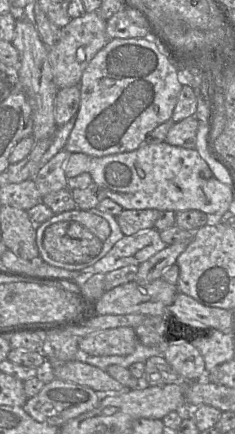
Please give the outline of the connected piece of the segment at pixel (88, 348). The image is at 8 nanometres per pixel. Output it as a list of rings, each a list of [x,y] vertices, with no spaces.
[[[116,327],[80,338],[78,347],[82,352],[92,356],[125,356],[134,351],[136,344],[134,328]]]

